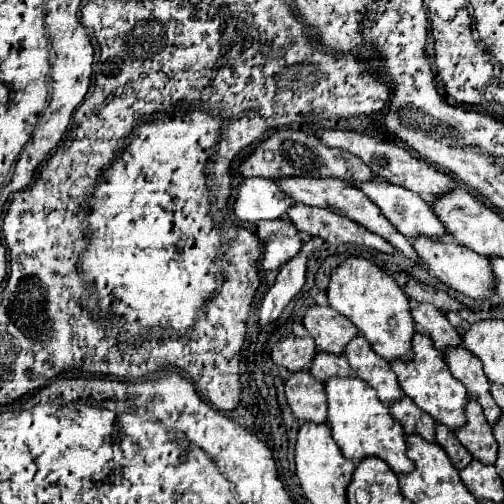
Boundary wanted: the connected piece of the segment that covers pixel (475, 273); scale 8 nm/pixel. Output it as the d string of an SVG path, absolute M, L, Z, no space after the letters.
M423 235L419 239L411 241L419 259L423 261L423 267L437 277L439 281L443 281L445 285L453 287L459 293L465 293L471 299L489 299L489 291L493 289L493 275L491 275L491 267L487 257L461 247L455 241L443 241L443 243L431 243L431 239L423 239Z

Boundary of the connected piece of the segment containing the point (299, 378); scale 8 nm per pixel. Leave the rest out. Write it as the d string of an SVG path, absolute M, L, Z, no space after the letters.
M295 371L285 381L285 397L299 421L323 423L327 419L325 385L319 383L309 371Z

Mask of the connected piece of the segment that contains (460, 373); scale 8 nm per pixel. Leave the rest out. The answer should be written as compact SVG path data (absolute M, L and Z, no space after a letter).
M459 345L459 347L447 347L445 361L447 361L453 377L459 379L467 387L469 397L475 399L483 407L487 421L493 425L497 421L497 417L501 415L501 409L497 407L497 403L493 401L493 397L489 393L489 379L487 379L487 375L483 375L483 367L481 367L479 359L475 359L475 355L471 355L471 351L467 351Z

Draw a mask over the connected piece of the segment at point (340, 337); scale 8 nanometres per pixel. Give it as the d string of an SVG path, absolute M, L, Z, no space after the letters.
M311 305L305 311L303 327L315 339L319 351L335 355L341 355L345 345L357 335L357 327L351 325L349 319L345 319L335 309L321 305Z

